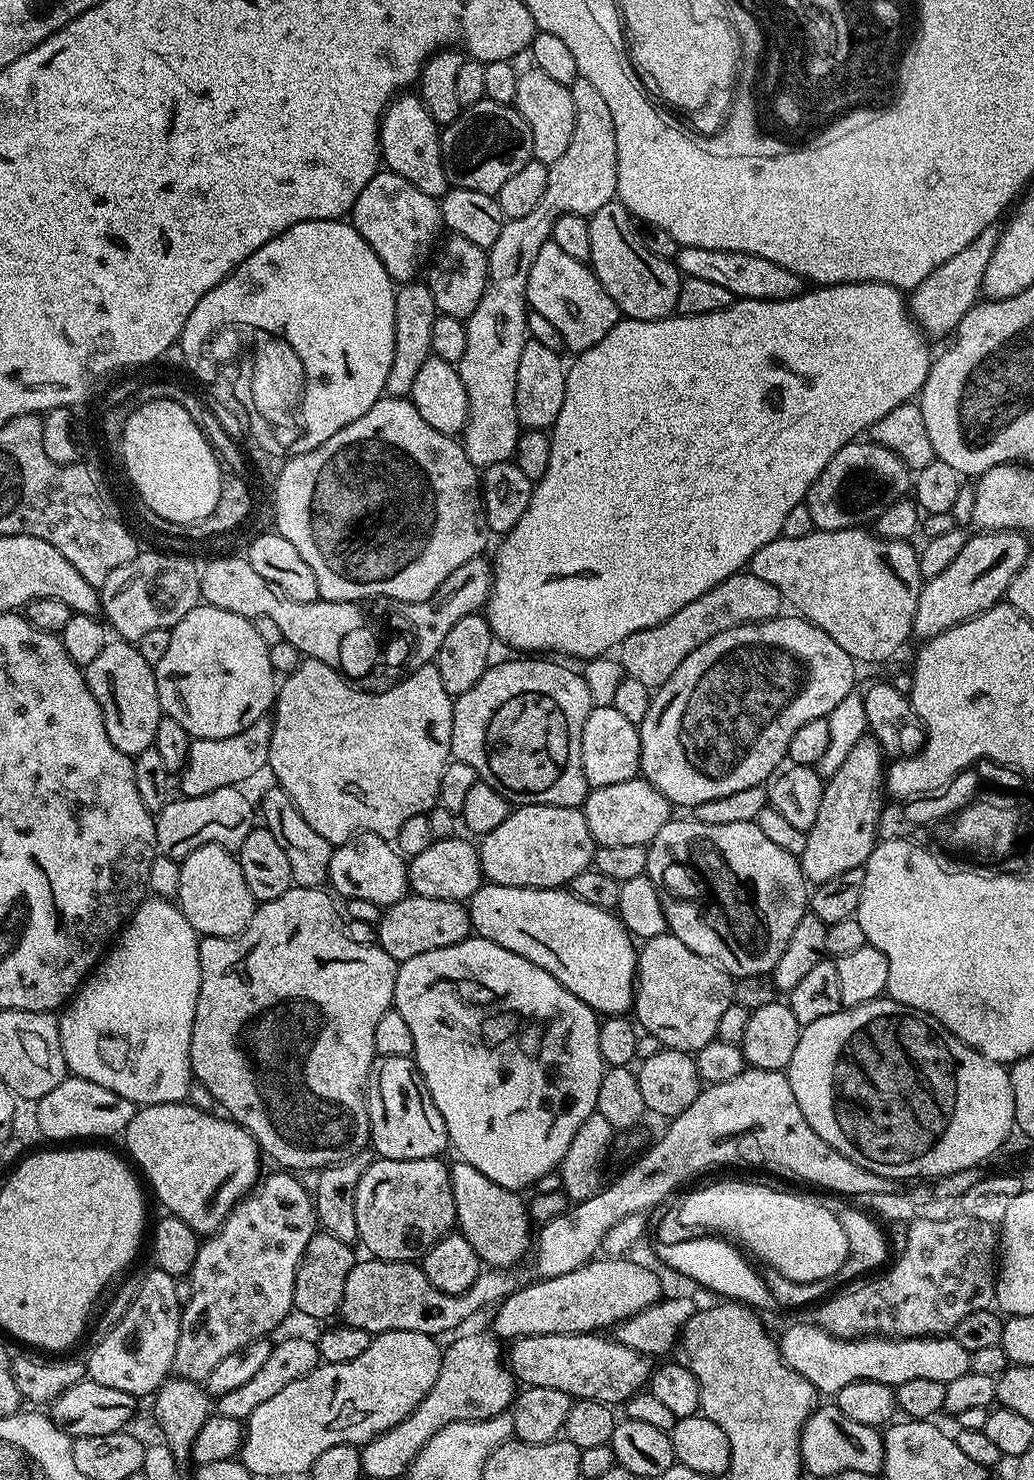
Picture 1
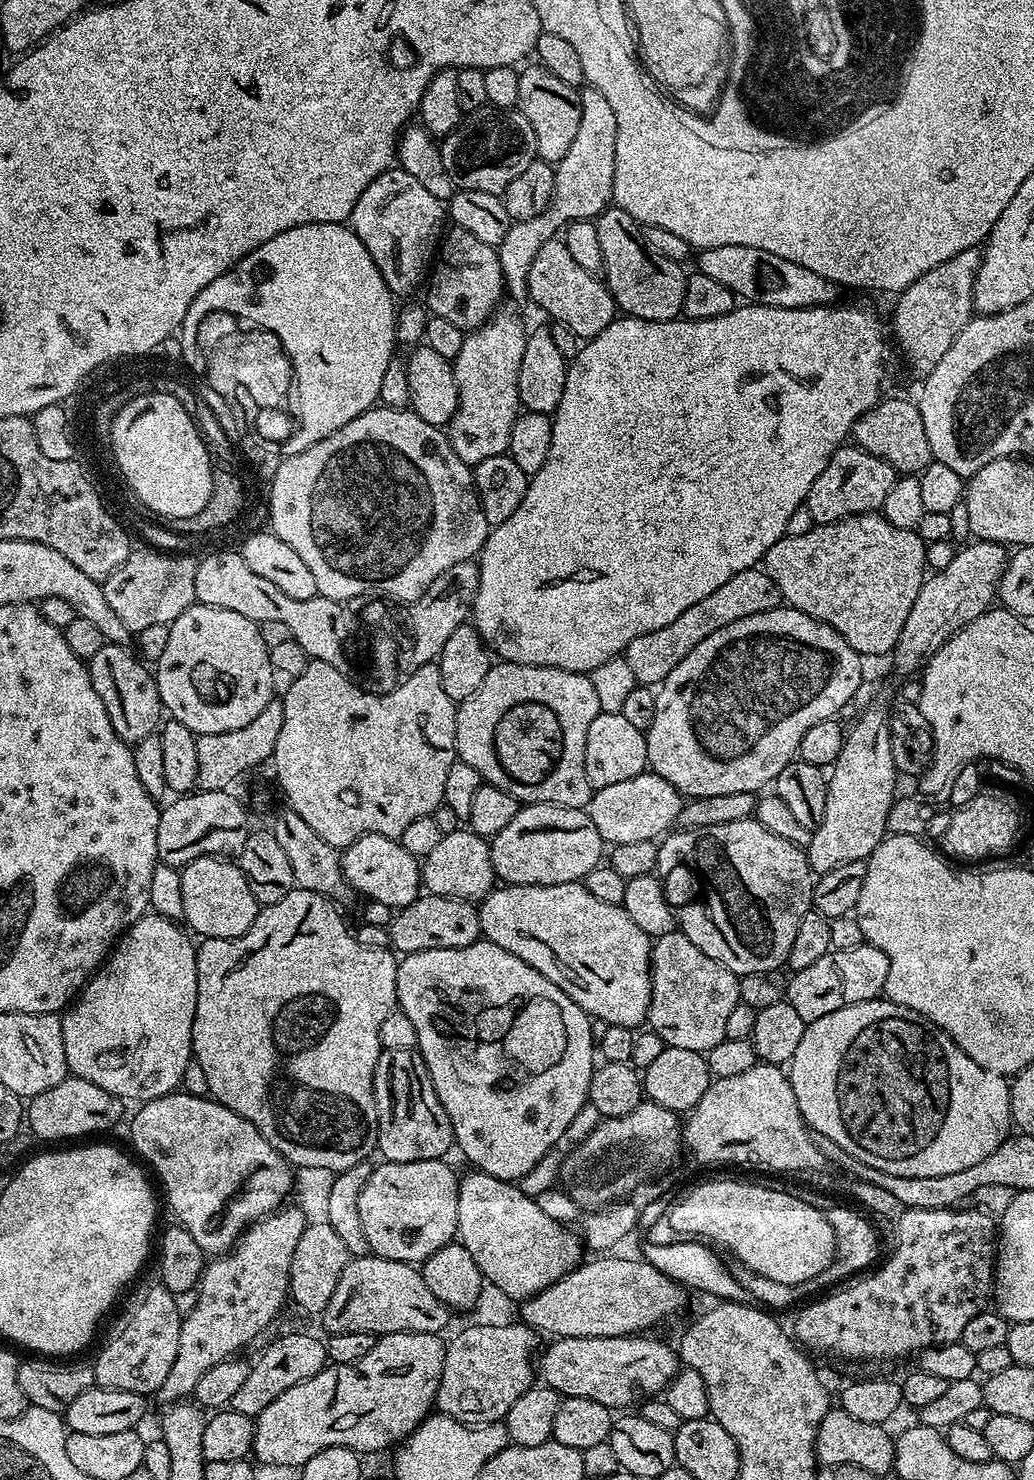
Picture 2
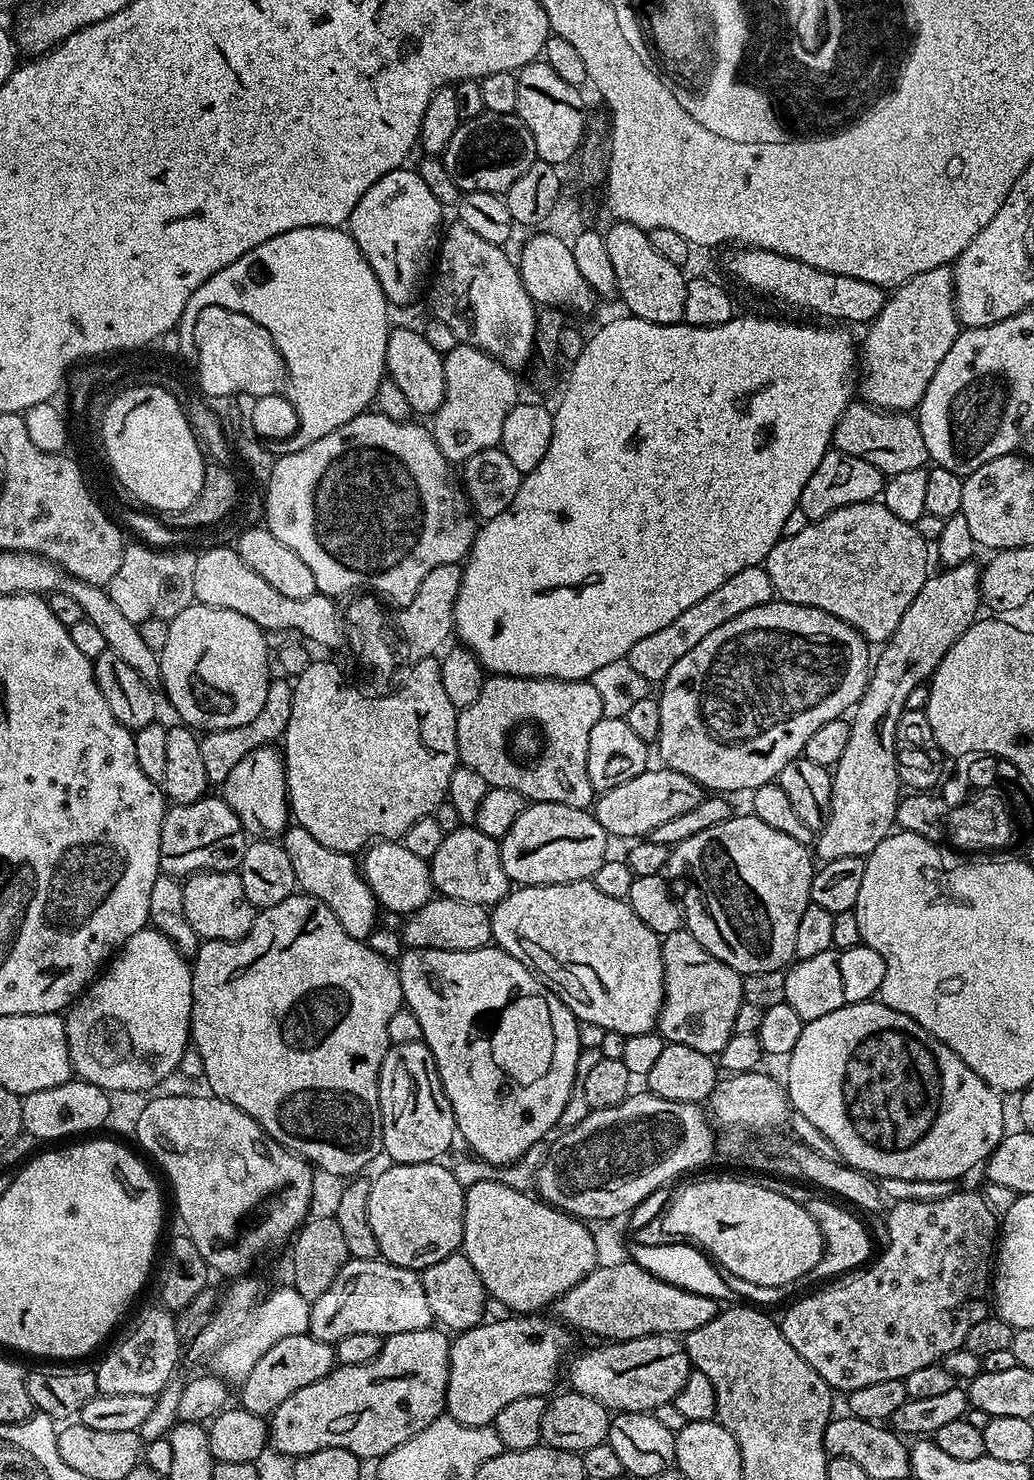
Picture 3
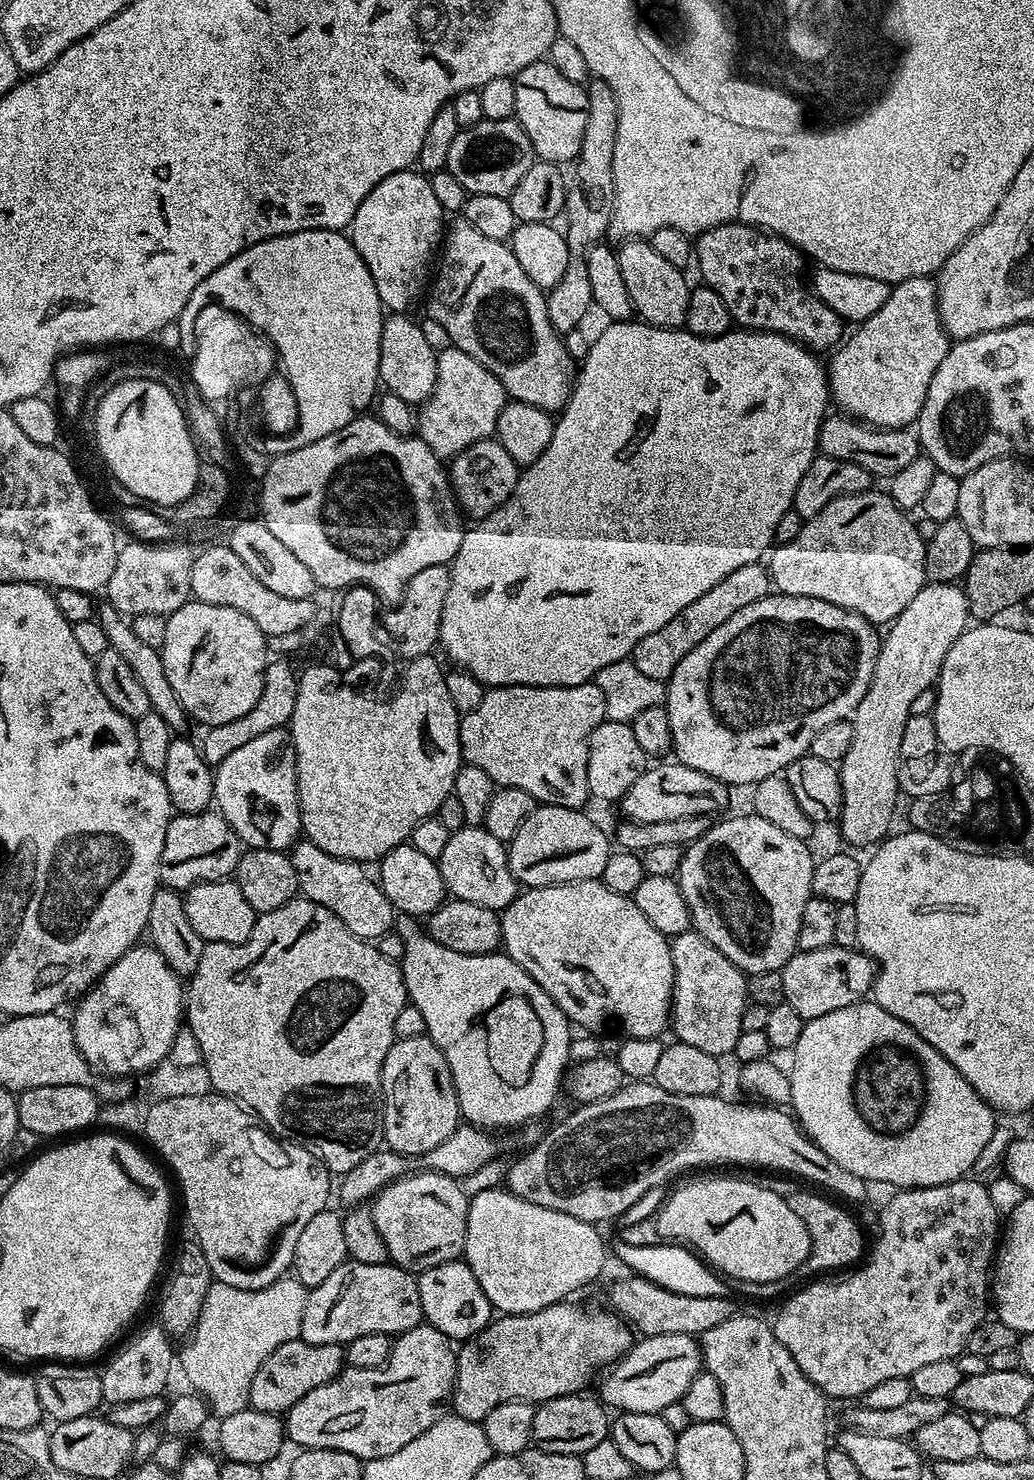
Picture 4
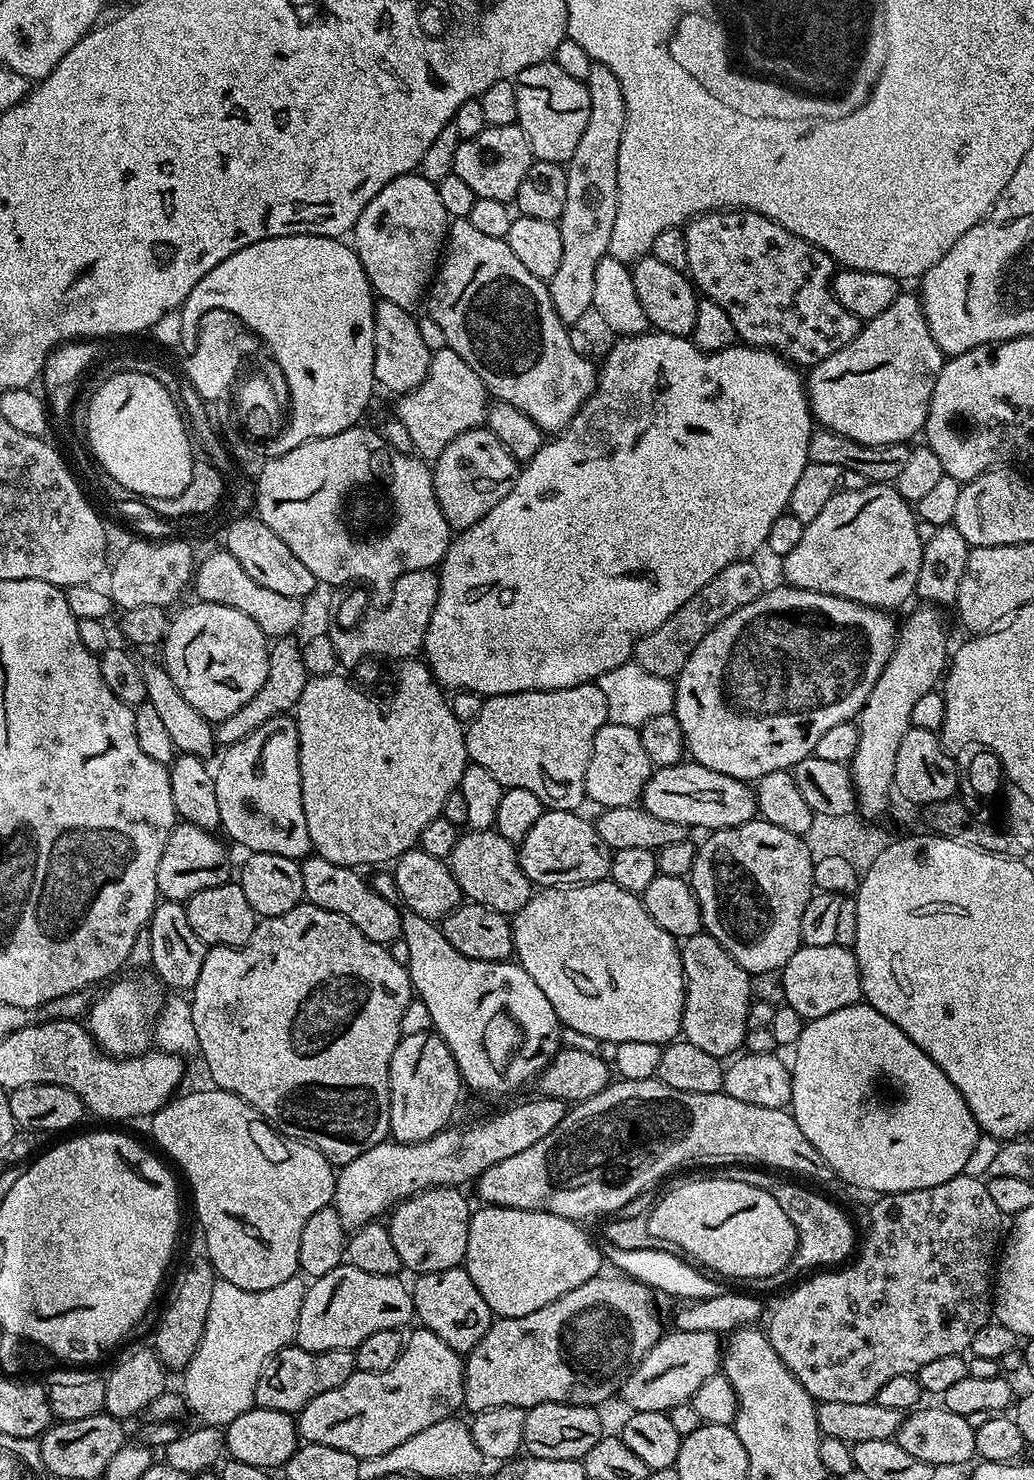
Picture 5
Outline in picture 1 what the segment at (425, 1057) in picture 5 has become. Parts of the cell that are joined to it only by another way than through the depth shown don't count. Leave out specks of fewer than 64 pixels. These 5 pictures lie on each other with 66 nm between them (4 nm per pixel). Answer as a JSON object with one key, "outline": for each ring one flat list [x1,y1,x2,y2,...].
{"outline":[[377,1056,372,1062,372,1069,368,1075,367,1093,368,1117,372,1127,370,1144,377,1157,386,1160,439,1157,440,1151,449,1147,446,1122,442,1114,438,1114,438,1106,434,1106,434,1098,430,1090,426,1090,426,1082,412,1056]]}

